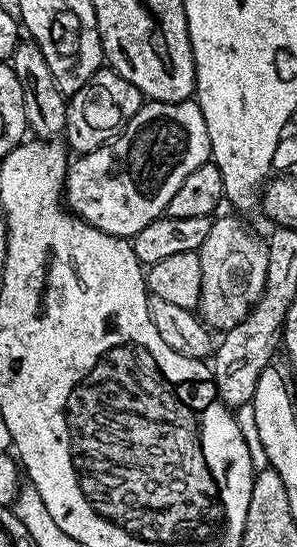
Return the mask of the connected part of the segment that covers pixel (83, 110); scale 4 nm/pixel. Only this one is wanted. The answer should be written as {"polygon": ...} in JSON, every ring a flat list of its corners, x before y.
{"polygon":[[101,67,77,93,67,98,68,122,62,137,73,154,89,153,107,145,119,135,130,119,140,109,142,94,134,83,122,79,111,67]]}

